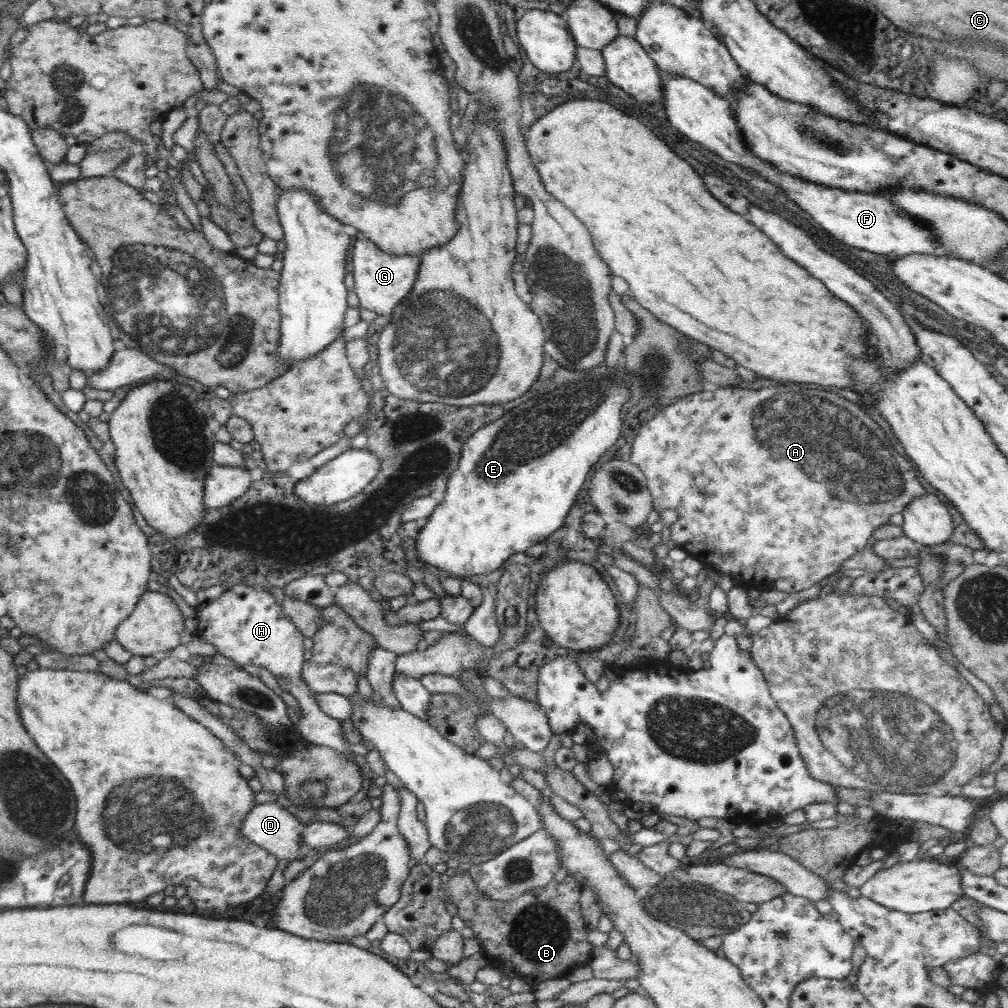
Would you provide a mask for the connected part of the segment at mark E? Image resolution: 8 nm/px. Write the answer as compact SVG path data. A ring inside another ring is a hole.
M608 374L606 376L594 376L592 379L579 379L574 382L566 382L562 386L545 392L538 398L532 398L522 404L511 409L510 412L504 414L502 418L498 418L496 422L492 424L486 424L482 426L478 432L474 432L474 436L470 436L470 440L466 440L466 444L462 446L462 456L459 460L459 464L451 474L450 480L447 482L446 494L443 501L439 501L436 508L432 511L432 514L428 517L428 521L424 524L424 527L419 531L416 540L416 547L418 549L418 558L426 565L430 565L440 570L445 570L458 578L469 578L478 574L494 574L502 572L502 569L520 552L528 552L530 548L534 548L534 544L542 542L546 536L550 536L553 532L556 532L562 524L564 524L565 518L568 516L568 512L574 502L578 499L578 494L586 482L588 475L593 473L593 470L600 465L600 458L606 450L610 450L610 446L614 446L614 442L620 438L622 434L622 410L624 410L624 402L628 400L630 396L630 390L626 390L622 386L622 382L618 380L610 380L610 378L617 378L616 374Z

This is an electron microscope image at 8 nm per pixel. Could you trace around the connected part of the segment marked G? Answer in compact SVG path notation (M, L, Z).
M358 237L352 250L353 277L360 307L372 310L380 316L391 316L394 307L412 290L421 265L419 255L396 256L380 250L371 240Z

